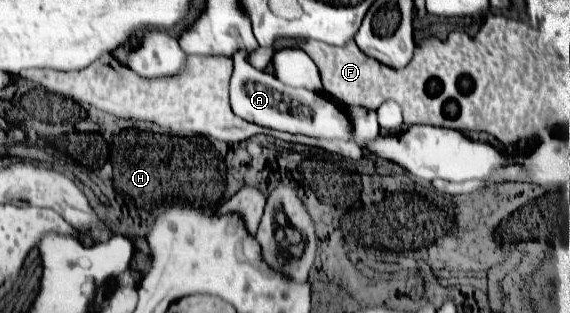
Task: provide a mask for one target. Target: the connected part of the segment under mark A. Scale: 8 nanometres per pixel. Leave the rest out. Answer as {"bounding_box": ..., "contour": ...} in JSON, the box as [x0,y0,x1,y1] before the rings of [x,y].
{"bounding_box":[230,64,354,140],"contour":[[[250,64],[242,66],[242,84],[230,86],[230,104],[236,116],[256,122],[258,126],[268,126],[274,130],[304,134],[312,138],[336,138],[336,140],[354,140],[354,126],[348,114],[338,108],[324,94],[316,94],[304,88],[290,88],[278,82],[272,74],[252,70]]]}

